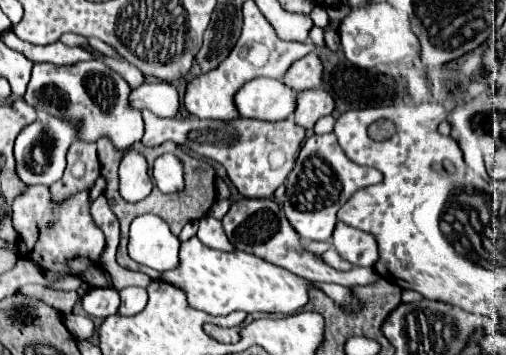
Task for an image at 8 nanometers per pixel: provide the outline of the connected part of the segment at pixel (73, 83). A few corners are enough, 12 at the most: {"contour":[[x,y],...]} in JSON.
{"contour":[[102,61],[36,63],[24,101],[118,151],[142,139],[130,87]]}

